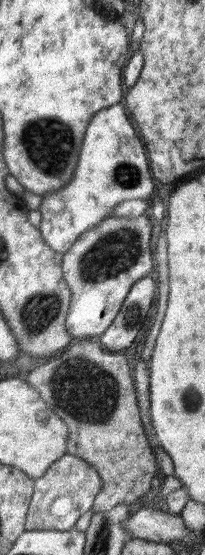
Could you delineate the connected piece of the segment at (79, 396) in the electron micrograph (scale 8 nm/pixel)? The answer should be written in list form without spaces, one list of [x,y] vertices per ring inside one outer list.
[[[82,339],[78,343],[69,344],[63,352],[34,368],[25,379],[68,427],[66,452],[85,460],[102,478],[101,489],[94,499],[92,510],[106,512],[118,504],[139,502],[139,498],[151,489],[150,482],[157,474],[158,464],[141,423],[135,382],[132,381],[126,356],[108,351],[96,339]]]

